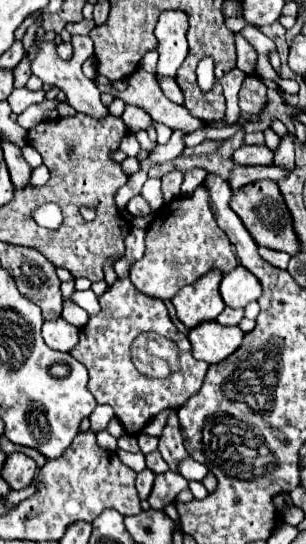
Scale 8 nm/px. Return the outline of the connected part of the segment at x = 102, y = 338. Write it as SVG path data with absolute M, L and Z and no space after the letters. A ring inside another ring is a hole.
M117 278L107 288L107 292L99 298L99 306L101 306L101 312L95 314L95 316L89 316L87 324L79 330L79 344L71 350L71 356L75 360L79 360L89 370L89 386L87 388L95 396L95 400L99 404L109 404L115 410L115 416L123 424L127 434L139 434L159 412L169 410L169 408L179 410L191 396L195 396L195 392L199 392L199 388L201 388L201 384L205 380L209 364L203 364L201 360L195 360L191 356L191 344L189 344L187 336L177 332L175 324L169 320L165 304L161 300L149 298L143 292L139 292L131 284L129 278ZM141 332L155 332L155 334L161 334L161 336L169 338L171 342L175 342L175 346L179 350L179 368L171 376L161 378L161 380L159 378L147 378L133 366L131 356L127 356L127 344L131 344Z

